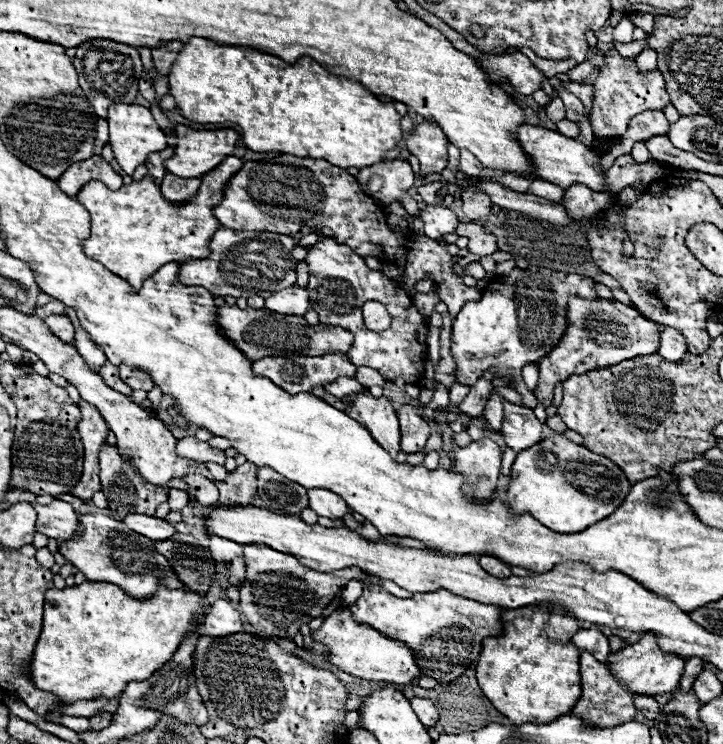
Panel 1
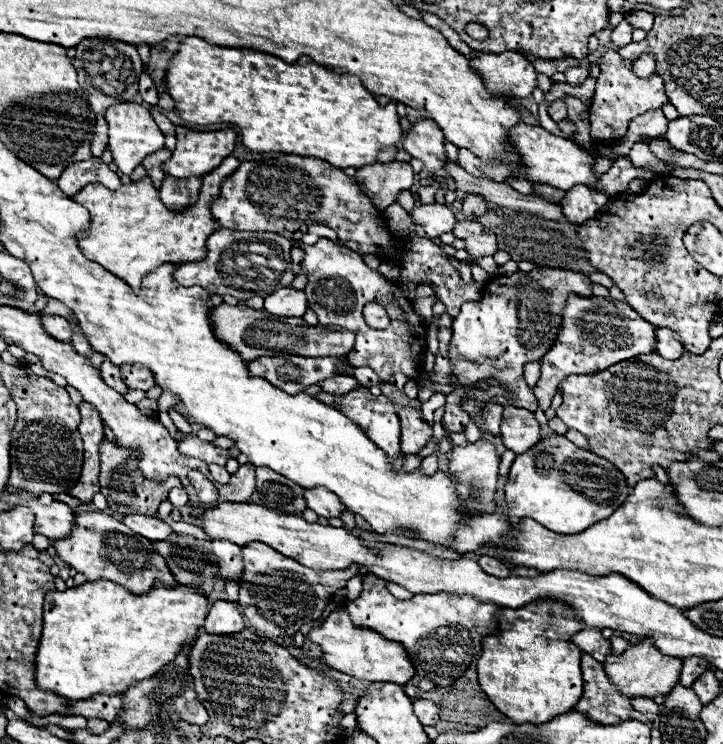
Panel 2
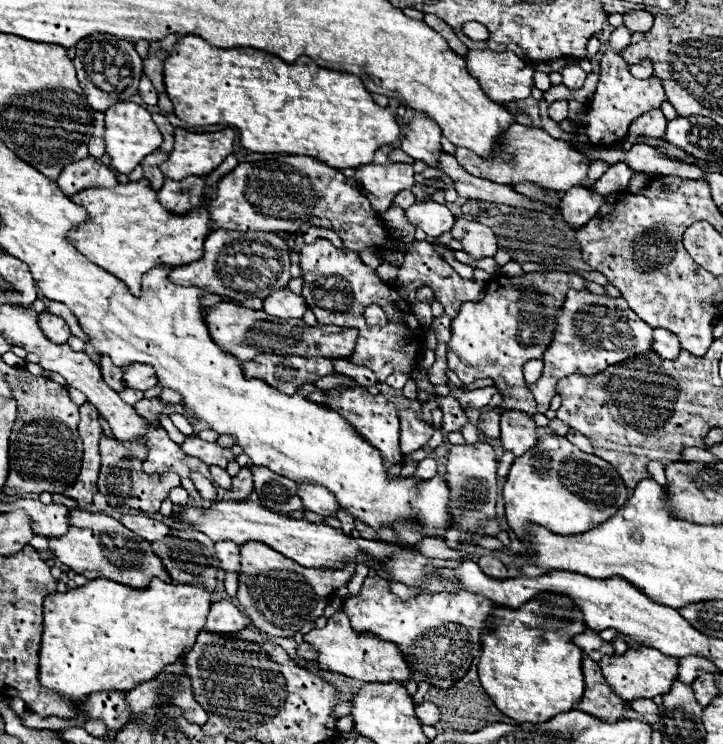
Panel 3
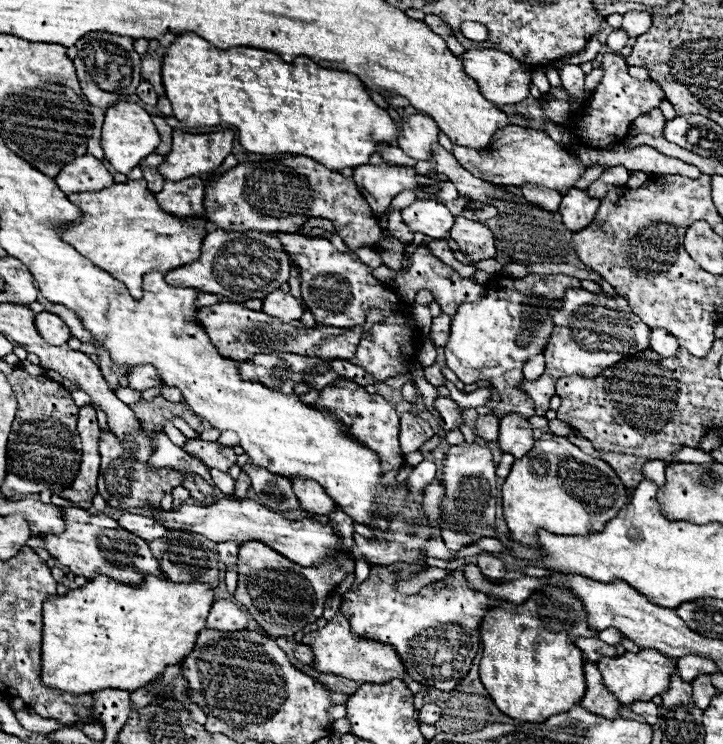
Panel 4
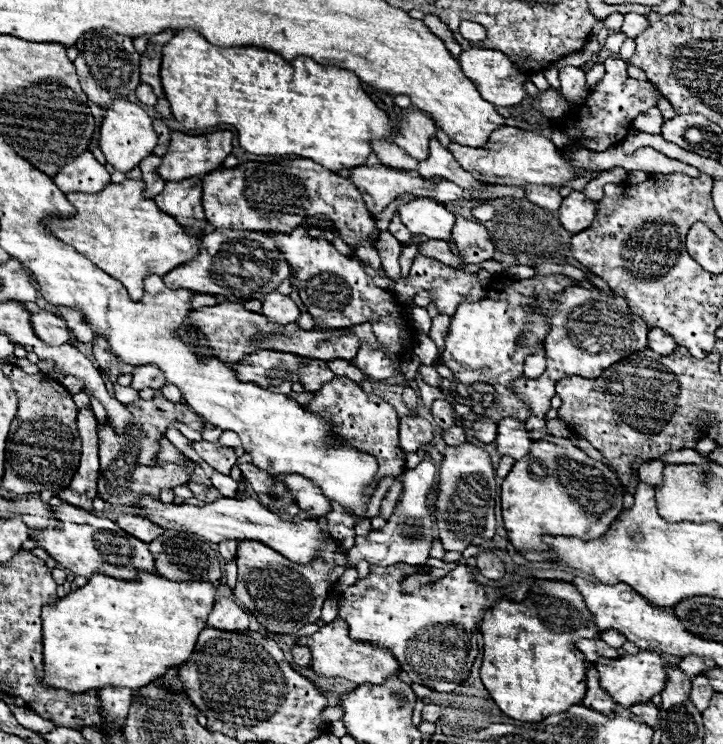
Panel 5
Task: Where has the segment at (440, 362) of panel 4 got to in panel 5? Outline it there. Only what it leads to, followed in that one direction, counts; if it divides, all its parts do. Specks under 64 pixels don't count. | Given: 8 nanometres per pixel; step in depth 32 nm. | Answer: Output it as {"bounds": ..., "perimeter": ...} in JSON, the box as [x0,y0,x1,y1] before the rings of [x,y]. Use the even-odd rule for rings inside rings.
{"bounds":[418,366,442,386],"perimeter":[[[422,366],[422,368],[418,368],[418,372],[420,372],[422,382],[426,382],[428,386],[440,386],[442,376],[436,372],[436,366]]]}

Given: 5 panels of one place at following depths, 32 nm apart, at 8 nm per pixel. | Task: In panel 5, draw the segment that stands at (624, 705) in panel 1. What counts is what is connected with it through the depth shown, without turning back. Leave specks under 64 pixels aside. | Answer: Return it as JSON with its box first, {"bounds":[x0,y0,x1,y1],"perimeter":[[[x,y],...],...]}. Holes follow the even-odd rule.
{"bounds":[582,664,616,716],"perimeter":[[[592,664],[588,666],[588,690],[586,690],[586,696],[584,696],[582,704],[586,708],[590,708],[590,710],[596,710],[596,712],[614,716],[612,712],[614,712],[616,702],[600,688],[600,684],[598,684],[598,672],[594,670]]]}

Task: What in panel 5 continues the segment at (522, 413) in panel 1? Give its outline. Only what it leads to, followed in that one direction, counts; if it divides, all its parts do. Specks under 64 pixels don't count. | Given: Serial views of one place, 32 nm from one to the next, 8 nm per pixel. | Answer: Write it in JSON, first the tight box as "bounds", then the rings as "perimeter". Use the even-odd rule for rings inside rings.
{"bounds":[496,418,530,460],"perimeter":[[[506,418],[498,424],[498,436],[496,436],[496,452],[498,456],[512,456],[514,460],[520,460],[530,450],[530,434],[524,430],[524,424]]]}

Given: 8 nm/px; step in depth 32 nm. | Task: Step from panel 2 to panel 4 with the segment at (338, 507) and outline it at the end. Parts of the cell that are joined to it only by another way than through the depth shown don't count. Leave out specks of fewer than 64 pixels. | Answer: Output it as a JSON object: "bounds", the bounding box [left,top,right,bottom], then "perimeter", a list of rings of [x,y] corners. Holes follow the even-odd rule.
{"bounds":[288,478,334,516],"perimeter":[[[288,478],[288,480],[292,482],[294,494],[300,500],[302,510],[318,516],[328,516],[330,512],[334,512],[334,500],[328,498],[326,492],[322,492],[322,486],[306,478]]]}

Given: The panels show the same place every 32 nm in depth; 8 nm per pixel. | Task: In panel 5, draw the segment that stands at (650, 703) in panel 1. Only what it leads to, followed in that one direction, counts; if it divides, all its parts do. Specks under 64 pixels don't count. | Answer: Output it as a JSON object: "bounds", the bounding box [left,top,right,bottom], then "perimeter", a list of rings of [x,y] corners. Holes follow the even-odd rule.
{"bounds":[630,704,658,726],"perimeter":[[[634,704],[632,708],[630,708],[630,712],[632,714],[636,714],[636,716],[640,716],[648,726],[654,726],[656,722],[658,722],[658,710],[656,710],[656,706],[654,704]]]}

